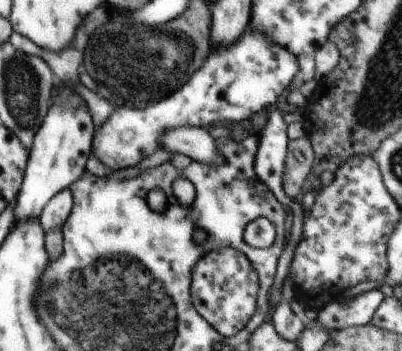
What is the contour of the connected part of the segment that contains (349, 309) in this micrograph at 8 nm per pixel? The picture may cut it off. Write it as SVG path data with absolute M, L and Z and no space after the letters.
M382 290L372 291L353 297L354 299L329 303L320 308L317 313L318 323L327 327L330 332L337 332L354 326L363 326L371 323L379 305L383 302Z

